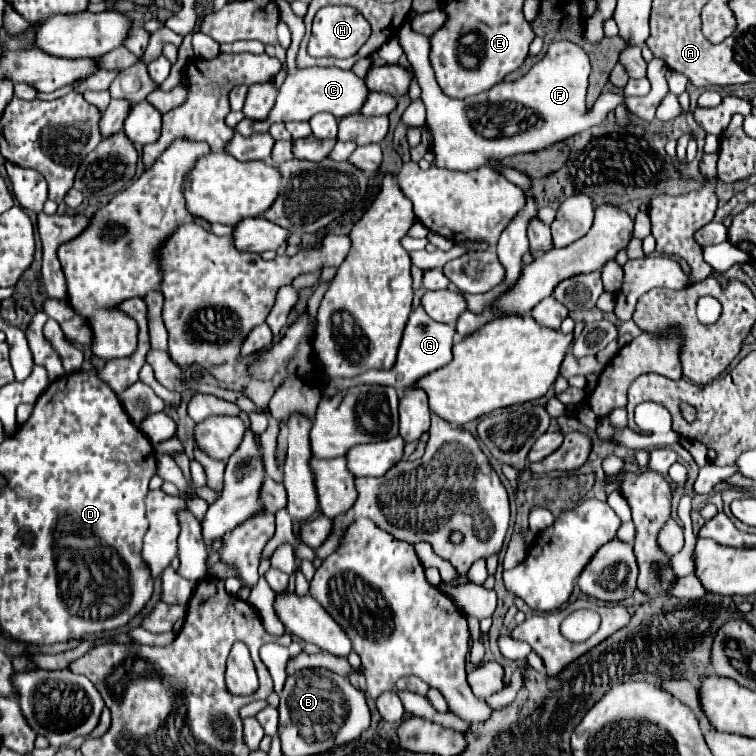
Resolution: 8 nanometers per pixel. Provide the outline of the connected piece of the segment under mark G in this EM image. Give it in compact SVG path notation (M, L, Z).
M417 308L409 316L409 322L405 326L403 340L401 340L393 368L389 368L389 370L367 370L355 378L332 378L325 389L325 396L328 398L341 390L347 390L353 386L353 383L354 386L357 384L383 384L383 386L393 386L397 390L403 390L403 388L411 386L415 380L419 380L421 376L425 376L425 374L451 362L453 336L455 336L453 326L439 324L439 322L431 320L427 314L423 314L423 308Z

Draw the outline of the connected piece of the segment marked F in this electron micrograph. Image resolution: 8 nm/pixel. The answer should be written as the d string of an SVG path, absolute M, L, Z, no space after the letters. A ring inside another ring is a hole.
M409 22L399 28L397 36L421 86L421 100L427 108L427 126L431 128L435 140L435 144L431 146L437 156L435 166L447 170L469 172L483 166L489 158L503 160L521 152L539 152L555 142L561 142L591 126L601 124L607 114L623 102L623 96L606 92L587 110L588 73L591 72L589 56L579 44L573 44L569 40L551 44L543 60L537 62L523 78L515 82L495 84L483 94L453 100L441 92L439 84L433 78L433 68L429 62L429 38L413 32ZM511 104L521 104L523 108L537 114L543 120L543 126L531 126L529 130L515 134L511 130Z

